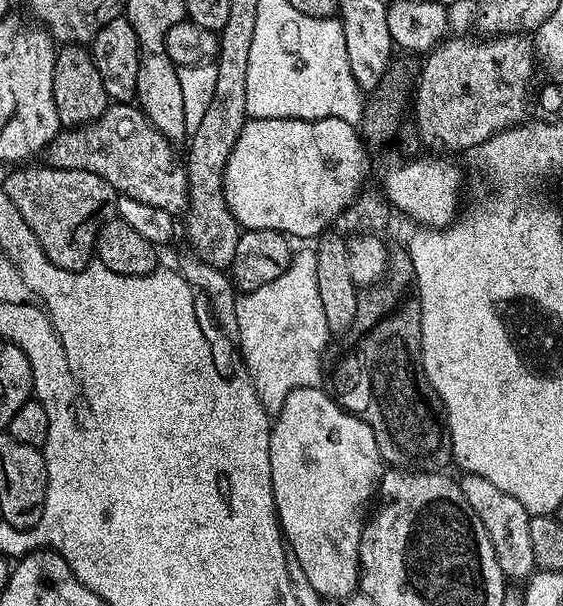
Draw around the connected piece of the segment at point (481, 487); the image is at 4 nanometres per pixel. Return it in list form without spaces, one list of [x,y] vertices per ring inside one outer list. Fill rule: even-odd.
[[[462,475],[459,480],[463,498],[467,498],[467,506],[483,522],[483,530],[487,530],[487,538],[491,538],[491,546],[495,550],[495,562],[499,562],[499,570],[506,581],[528,581],[535,571],[533,551],[531,550],[531,526],[529,511],[523,502],[515,502],[511,494],[503,494],[499,486],[492,485],[485,478]]]

